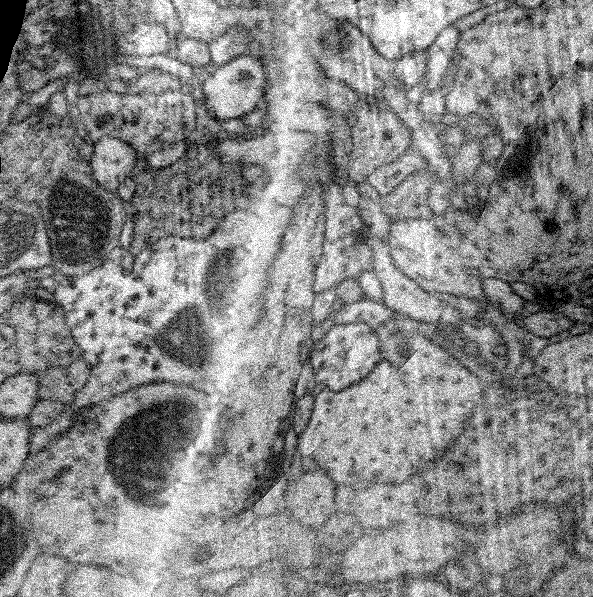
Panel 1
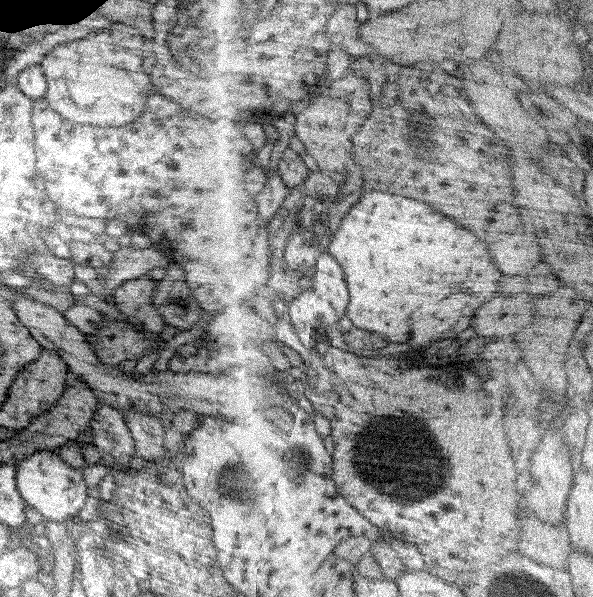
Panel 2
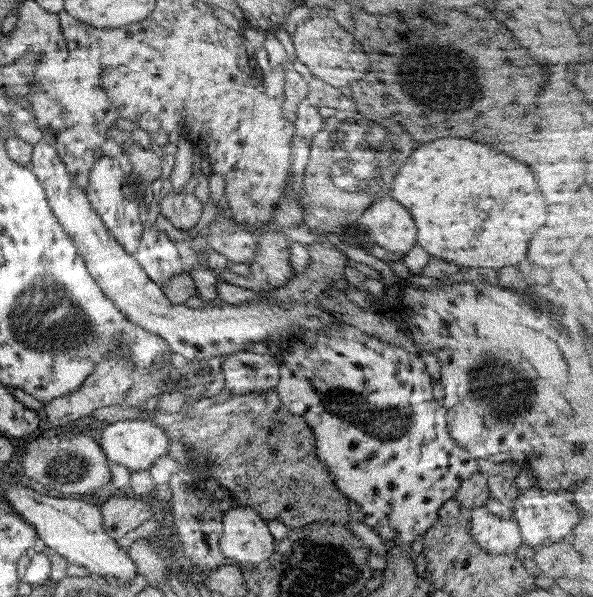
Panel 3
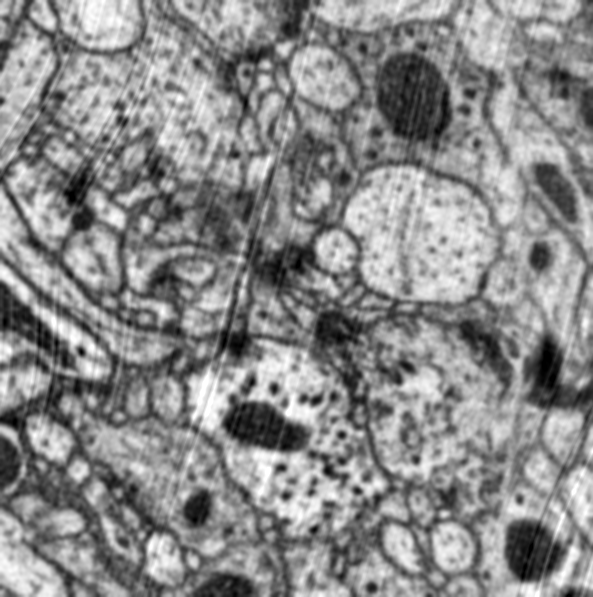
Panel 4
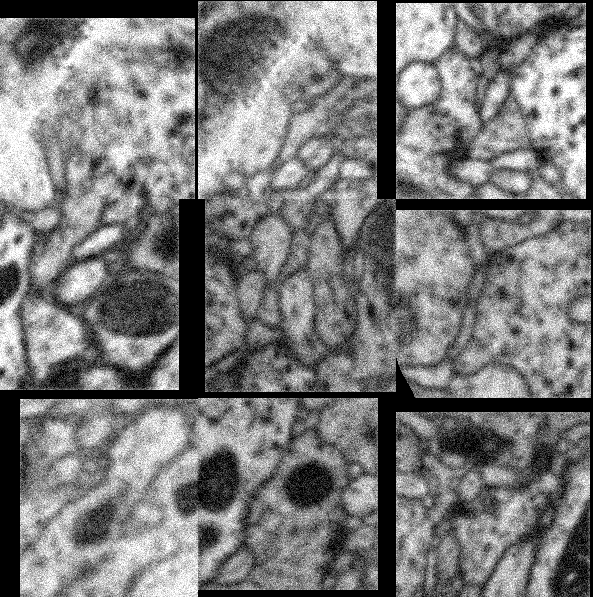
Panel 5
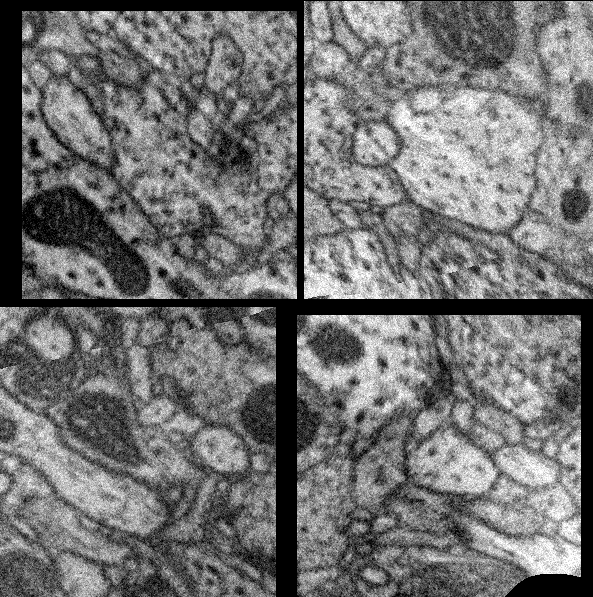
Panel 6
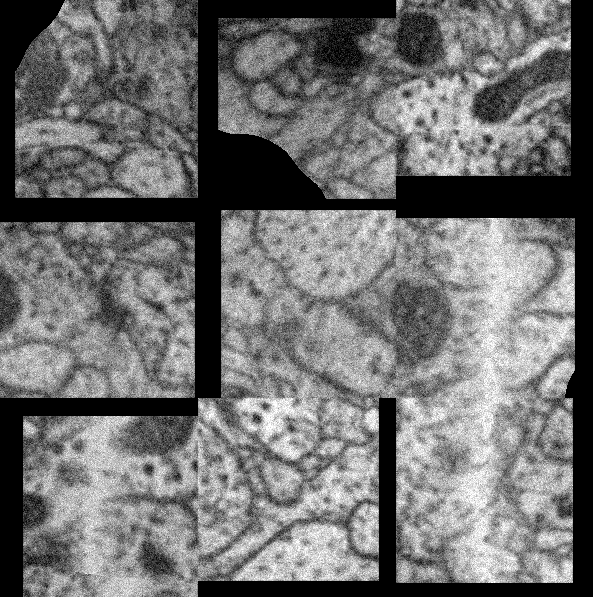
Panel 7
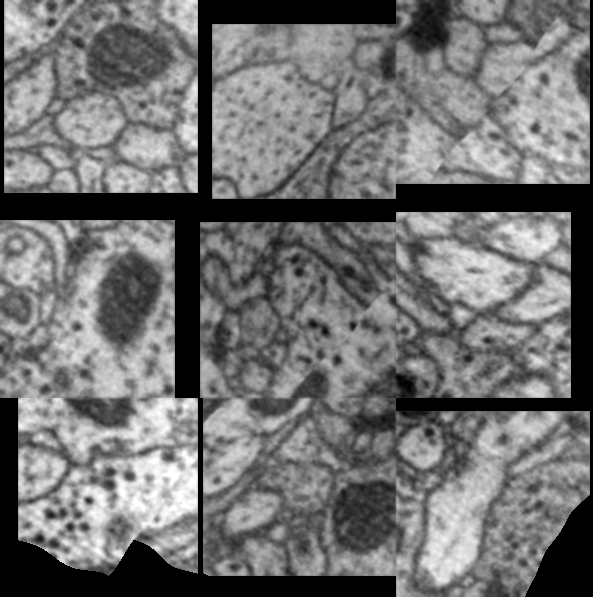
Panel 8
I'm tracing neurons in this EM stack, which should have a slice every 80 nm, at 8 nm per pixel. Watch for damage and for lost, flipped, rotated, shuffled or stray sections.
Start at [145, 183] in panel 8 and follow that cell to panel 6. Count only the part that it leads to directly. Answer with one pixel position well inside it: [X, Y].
[330, 58]

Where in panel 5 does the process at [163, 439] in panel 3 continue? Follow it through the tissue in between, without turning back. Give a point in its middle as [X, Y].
[78, 284]

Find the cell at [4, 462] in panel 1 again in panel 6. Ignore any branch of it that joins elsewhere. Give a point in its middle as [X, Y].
[526, 467]

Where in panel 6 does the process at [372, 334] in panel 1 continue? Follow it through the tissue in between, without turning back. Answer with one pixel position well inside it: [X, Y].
[375, 142]

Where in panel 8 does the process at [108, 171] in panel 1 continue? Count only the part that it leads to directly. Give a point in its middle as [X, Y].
[422, 447]

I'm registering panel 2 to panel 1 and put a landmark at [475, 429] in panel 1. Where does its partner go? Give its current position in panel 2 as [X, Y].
[417, 183]

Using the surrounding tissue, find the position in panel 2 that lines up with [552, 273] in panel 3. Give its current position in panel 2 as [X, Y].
[491, 345]

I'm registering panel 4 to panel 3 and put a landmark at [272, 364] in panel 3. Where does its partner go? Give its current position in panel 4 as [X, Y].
[189, 382]

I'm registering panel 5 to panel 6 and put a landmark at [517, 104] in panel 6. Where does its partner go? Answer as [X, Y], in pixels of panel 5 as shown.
[121, 596]

